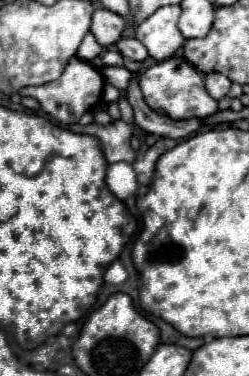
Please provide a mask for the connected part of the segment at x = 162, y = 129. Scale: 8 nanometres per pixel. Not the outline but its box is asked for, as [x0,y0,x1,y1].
[126,78,202,138]

